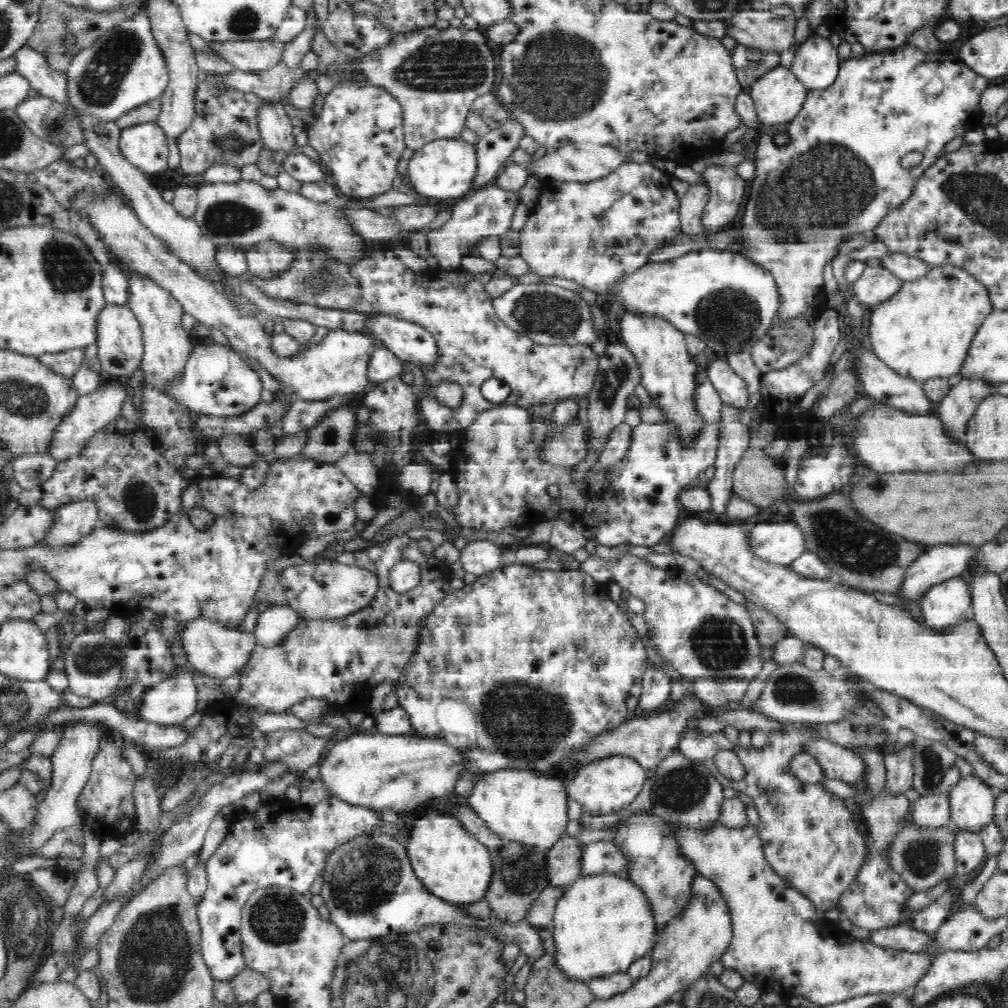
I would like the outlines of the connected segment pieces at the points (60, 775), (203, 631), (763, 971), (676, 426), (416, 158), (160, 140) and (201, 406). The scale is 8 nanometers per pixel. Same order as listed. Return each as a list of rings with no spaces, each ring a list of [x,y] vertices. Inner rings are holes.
[[[80,721],[78,723],[79,724],[76,724],[76,726],[75,724],[74,726],[71,724],[65,725],[66,736],[64,736],[64,740],[62,740],[61,747],[54,753],[53,759],[51,760],[53,762],[53,781],[51,784],[52,785],[51,791],[47,794],[47,797],[41,803],[39,803],[38,809],[39,817],[37,825],[35,826],[35,831],[29,837],[24,837],[23,839],[20,840],[17,840],[17,838],[15,838],[14,836],[14,839],[16,839],[16,841],[19,841],[19,848],[38,848],[38,846],[42,846],[42,844],[44,844],[52,836],[52,834],[54,834],[54,831],[58,829],[74,827],[82,831],[85,828],[84,823],[82,822],[82,816],[78,814],[78,809],[76,809],[76,800],[78,798],[78,794],[80,794],[81,790],[84,788],[84,786],[86,786],[86,783],[88,782],[89,776],[91,774],[92,761],[94,760],[96,754],[98,754],[101,744],[103,743],[103,741],[105,741],[106,735],[110,732],[102,724],[89,721]]]
[[[196,620],[188,628],[183,630],[183,648],[186,651],[188,661],[195,669],[195,673],[222,682],[226,678],[242,676],[246,668],[250,666],[250,660],[254,656],[258,644],[255,636],[250,632],[241,630],[229,630],[222,625],[214,624],[206,620]]]
[[[718,825],[709,831],[678,831],[675,832],[683,854],[693,862],[700,875],[712,881],[720,889],[722,896],[729,904],[734,927],[734,938],[729,949],[722,956],[721,962],[726,969],[740,973],[745,982],[756,985],[762,993],[774,992],[785,998],[806,998],[820,1006],[830,1006],[836,1003],[846,1003],[879,992],[896,992],[915,984],[926,974],[934,962],[934,955],[928,953],[916,954],[908,951],[885,949],[871,940],[850,939],[850,952],[836,952],[848,946],[848,938],[844,933],[838,940],[830,940],[828,936],[820,936],[820,928],[816,922],[815,904],[801,892],[792,888],[777,876],[766,860],[764,845],[757,827],[753,825],[744,828],[728,828]]]
[[[632,315],[623,316],[621,320],[621,335],[623,338],[622,344],[634,355],[634,359],[638,363],[640,384],[648,392],[650,400],[662,410],[662,416],[664,416],[662,423],[672,429],[672,433],[676,437],[676,443],[678,443],[678,449],[685,451],[695,447],[697,445],[695,442],[700,438],[702,430],[704,430],[708,422],[698,412],[698,406],[696,406],[696,390],[698,390],[696,374],[698,374],[698,366],[693,364],[693,355],[688,350],[684,335],[676,331],[674,327],[670,327],[662,319],[642,319]]]
[[[460,137],[452,140],[438,140],[416,151],[409,160],[409,182],[418,195],[436,202],[446,198],[460,201],[476,191],[478,180],[478,152],[476,146]]]
[[[157,124],[124,129],[118,149],[126,163],[139,171],[154,175],[167,169],[169,146]]]
[[[214,345],[200,348],[196,346],[193,354],[194,356],[187,362],[185,375],[179,383],[176,383],[172,393],[194,414],[229,419],[244,415],[261,401],[263,387],[260,379],[238,353],[222,345]]]

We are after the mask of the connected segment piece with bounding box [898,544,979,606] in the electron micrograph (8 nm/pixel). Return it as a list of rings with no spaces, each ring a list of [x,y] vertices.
[[[943,544],[934,545],[927,548],[909,568],[904,579],[904,589],[899,597],[898,605],[903,606],[909,601],[918,603],[921,595],[932,586],[943,584],[946,580],[963,575],[970,569],[972,562],[976,560],[979,554],[979,547],[968,544]]]

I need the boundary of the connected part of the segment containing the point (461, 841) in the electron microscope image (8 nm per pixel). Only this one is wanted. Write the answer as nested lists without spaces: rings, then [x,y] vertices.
[[[429,813],[413,817],[412,830],[406,845],[409,848],[409,857],[414,865],[416,876],[434,896],[438,896],[458,908],[487,900],[494,877],[495,862],[492,852],[470,831],[466,830],[462,821],[457,817]]]

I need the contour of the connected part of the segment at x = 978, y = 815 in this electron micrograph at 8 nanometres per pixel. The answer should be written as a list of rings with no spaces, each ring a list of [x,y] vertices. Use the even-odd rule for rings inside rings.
[[[962,777],[949,795],[952,824],[960,830],[979,833],[995,823],[996,790],[980,777]]]

